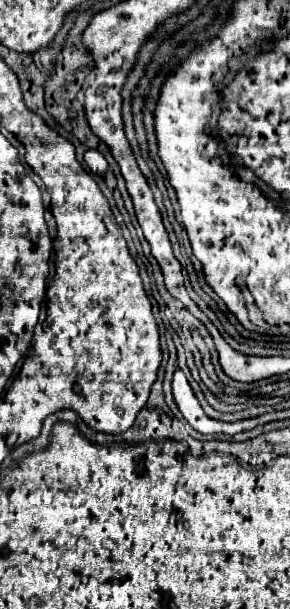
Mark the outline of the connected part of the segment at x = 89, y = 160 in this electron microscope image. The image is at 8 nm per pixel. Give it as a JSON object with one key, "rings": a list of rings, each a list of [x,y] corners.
{"rings":[[[91,149],[91,151],[87,151],[85,153],[85,163],[87,163],[87,167],[91,169],[91,171],[95,171],[95,175],[103,175],[105,171],[107,171],[107,159],[105,159],[105,155],[101,153],[101,151],[95,151],[95,149]]]}

